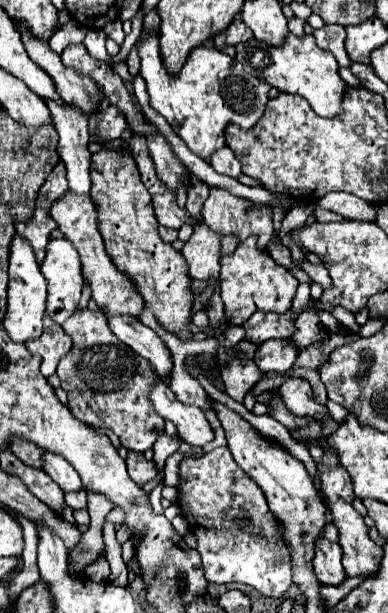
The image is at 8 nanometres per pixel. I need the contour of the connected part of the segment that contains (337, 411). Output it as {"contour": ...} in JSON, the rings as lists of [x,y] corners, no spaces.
{"contour":[[[328,399],[326,406],[331,418],[341,425],[346,419],[348,411],[343,406],[332,402],[330,399]]]}

